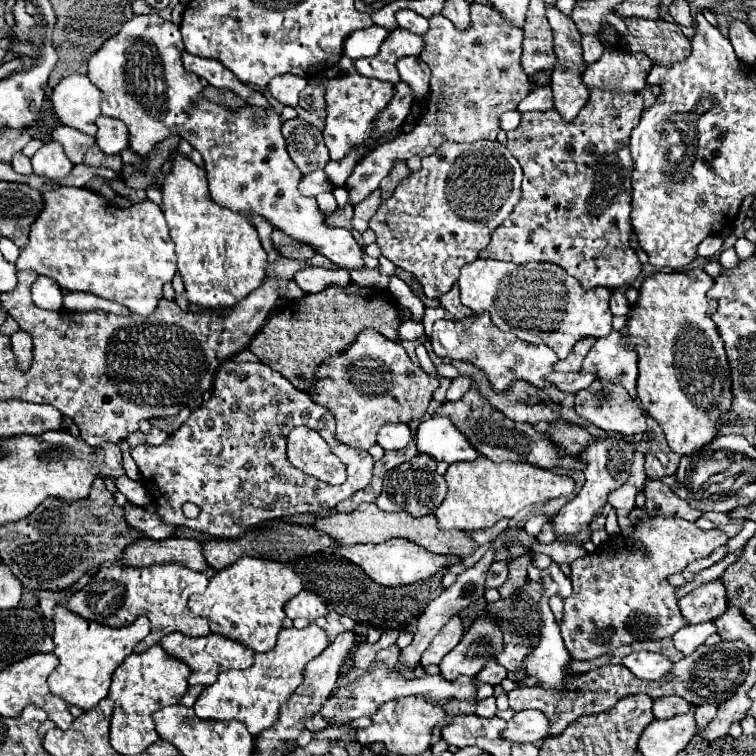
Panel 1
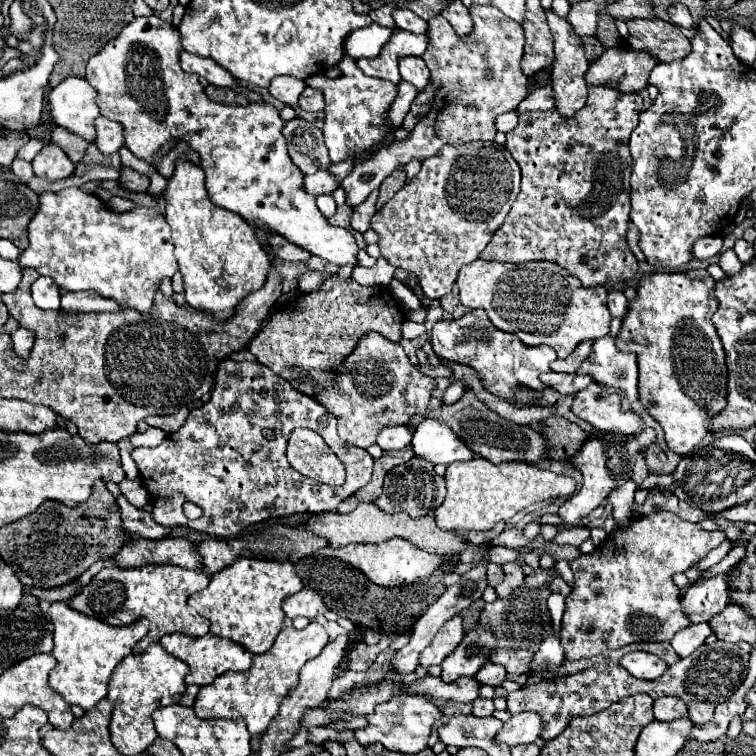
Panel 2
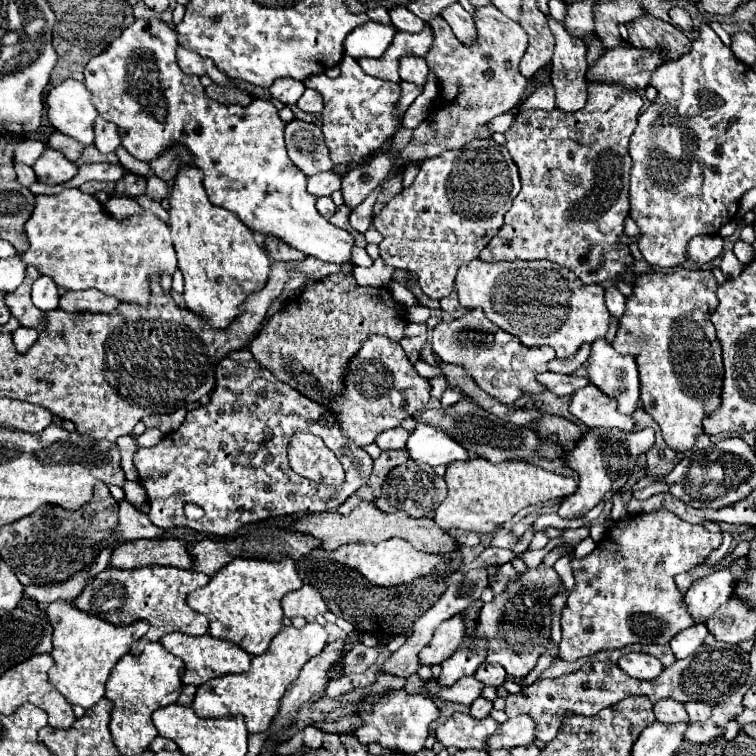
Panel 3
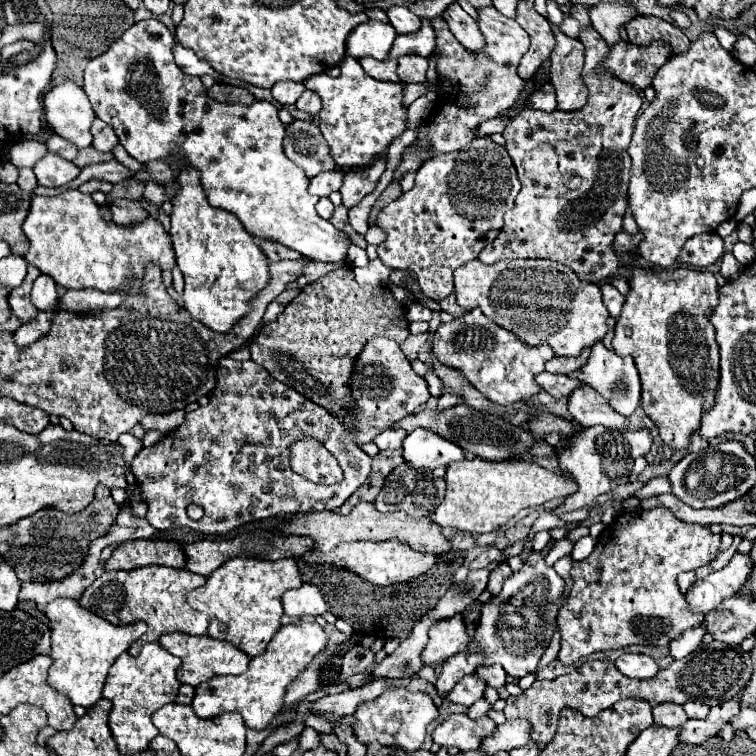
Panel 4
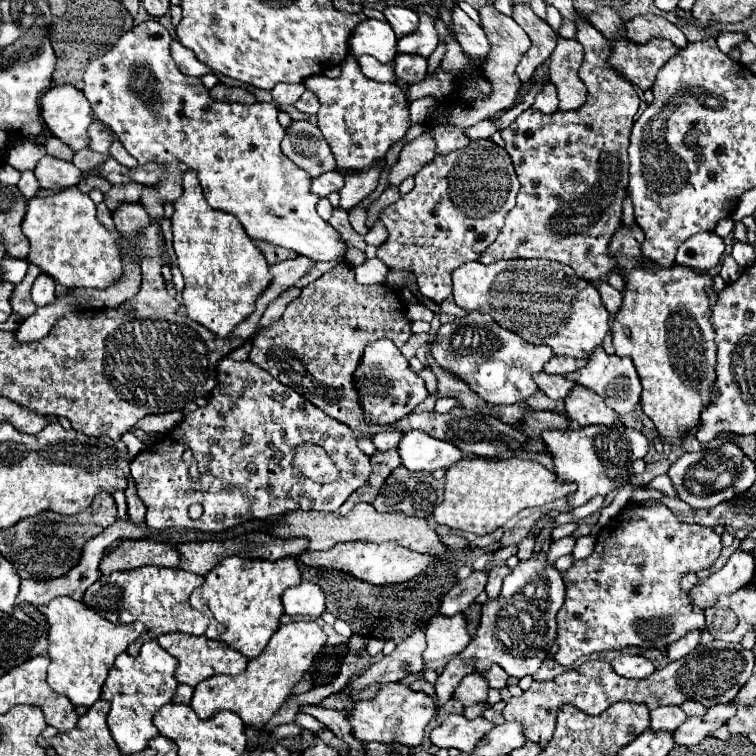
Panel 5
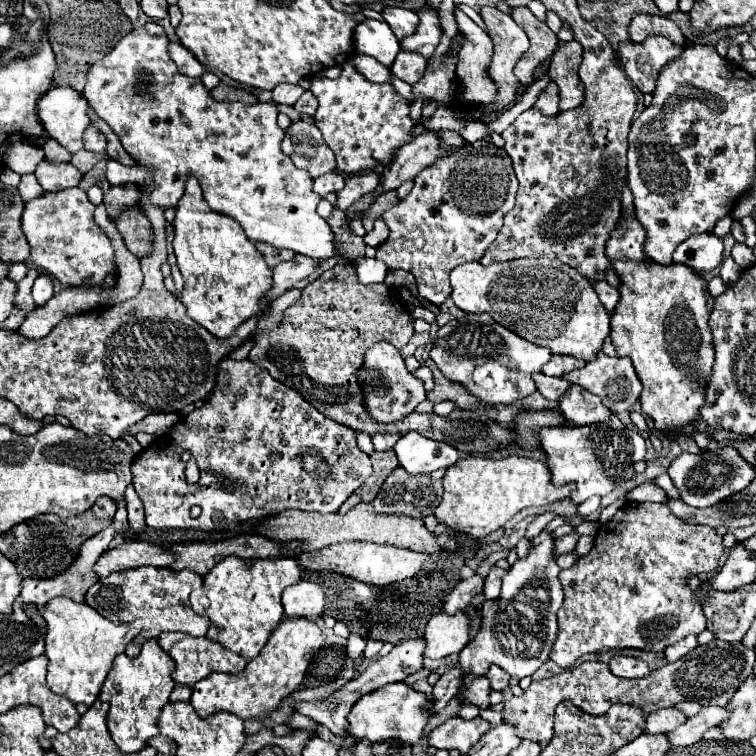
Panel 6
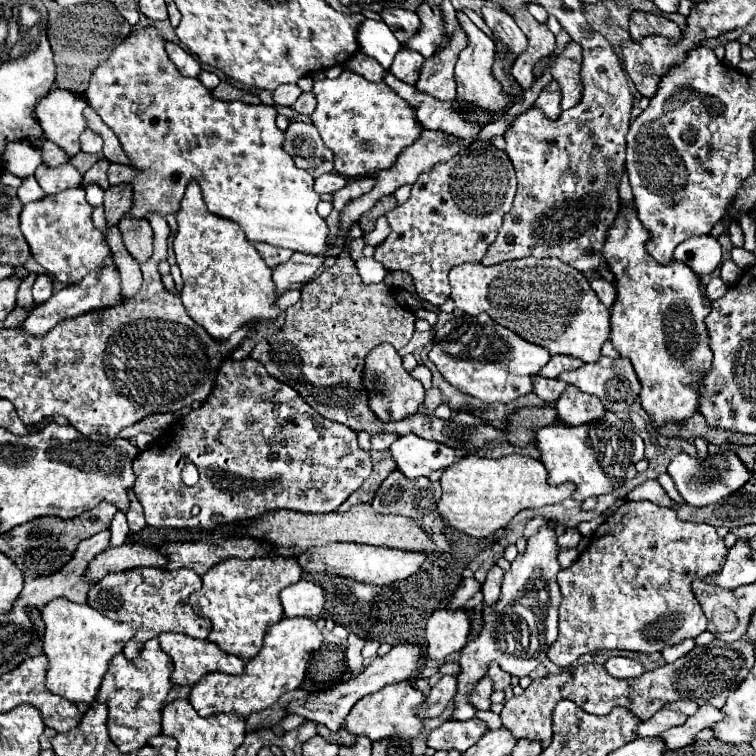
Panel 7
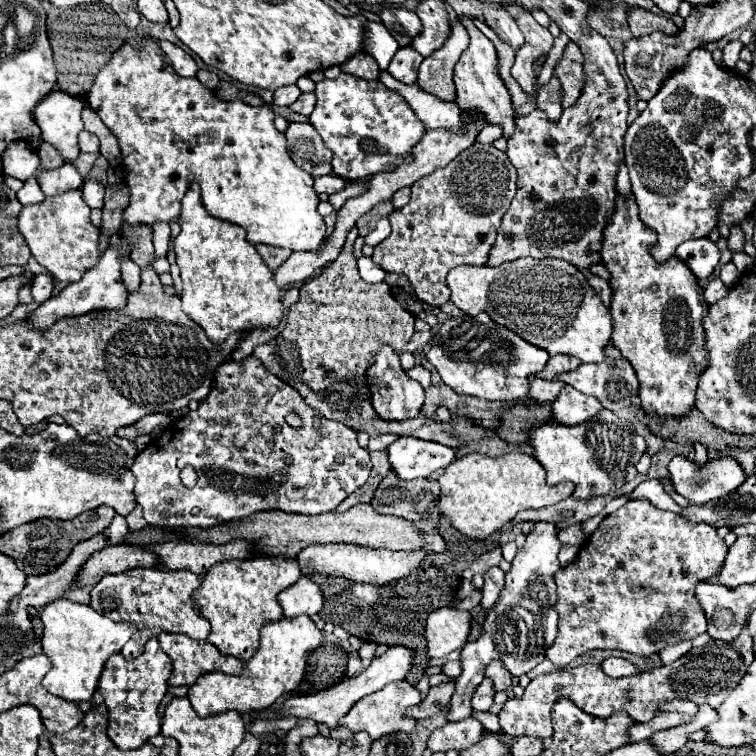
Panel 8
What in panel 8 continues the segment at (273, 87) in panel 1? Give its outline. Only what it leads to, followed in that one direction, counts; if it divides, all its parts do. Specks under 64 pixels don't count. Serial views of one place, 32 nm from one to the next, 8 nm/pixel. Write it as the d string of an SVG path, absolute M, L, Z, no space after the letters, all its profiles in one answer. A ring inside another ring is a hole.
M282 86L274 92L274 104L276 106L290 106L292 102L296 102L296 98L300 96L300 88L298 86Z

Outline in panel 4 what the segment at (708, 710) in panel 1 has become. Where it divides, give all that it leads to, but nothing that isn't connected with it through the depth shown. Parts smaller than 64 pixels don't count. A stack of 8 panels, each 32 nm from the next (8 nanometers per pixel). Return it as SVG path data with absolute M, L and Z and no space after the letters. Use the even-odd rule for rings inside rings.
M686 702L684 710L686 710L688 718L704 718L710 708L704 706L704 704L700 704L700 702Z

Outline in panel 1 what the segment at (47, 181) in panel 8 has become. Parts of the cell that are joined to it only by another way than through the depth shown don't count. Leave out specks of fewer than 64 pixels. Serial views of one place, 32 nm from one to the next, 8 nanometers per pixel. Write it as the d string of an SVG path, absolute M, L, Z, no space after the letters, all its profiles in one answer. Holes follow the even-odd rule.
M48 142L44 144L32 158L32 166L34 166L34 174L44 176L52 182L62 180L64 176L70 174L70 170L74 168L74 164L68 160L68 156L64 154L62 146L58 142Z

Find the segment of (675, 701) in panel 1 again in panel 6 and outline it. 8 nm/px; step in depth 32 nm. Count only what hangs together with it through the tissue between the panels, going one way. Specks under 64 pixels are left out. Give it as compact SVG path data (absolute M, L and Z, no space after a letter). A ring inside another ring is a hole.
M662 708L648 716L642 734L664 734L664 732L676 728L678 724L682 724L684 720L686 720L686 716L682 712L678 712L676 708Z

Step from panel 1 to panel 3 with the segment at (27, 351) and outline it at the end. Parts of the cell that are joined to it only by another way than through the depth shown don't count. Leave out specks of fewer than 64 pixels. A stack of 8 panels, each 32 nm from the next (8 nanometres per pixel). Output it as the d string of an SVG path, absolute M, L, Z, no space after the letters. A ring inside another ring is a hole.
M20 326L14 334L14 344L16 344L16 350L18 352L26 352L38 338L38 330L36 328L26 328L26 326Z

